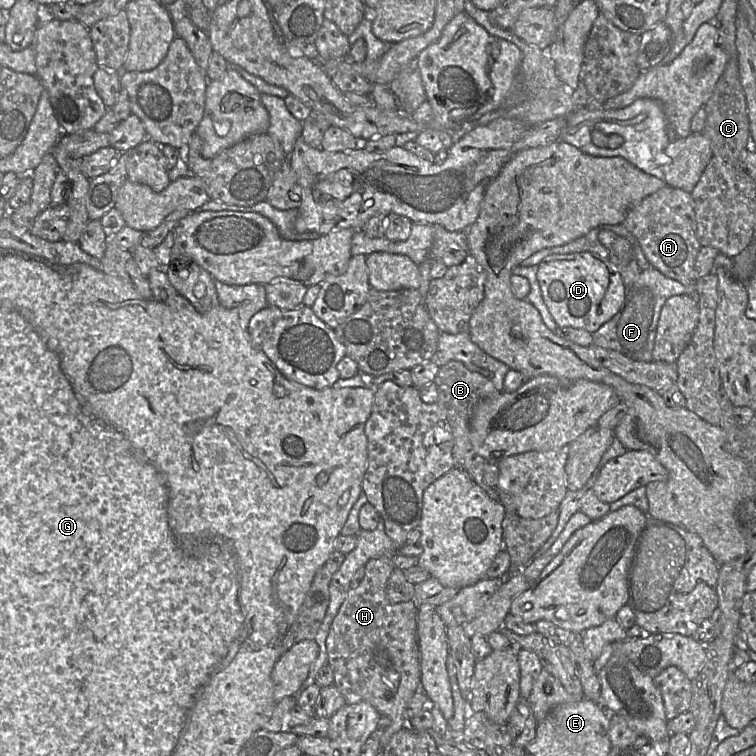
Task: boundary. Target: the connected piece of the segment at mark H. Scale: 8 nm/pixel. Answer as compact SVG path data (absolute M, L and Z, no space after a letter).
M384 555L379 558L370 559L365 567L365 575L363 580L361 581L360 585L356 588L350 588L344 602L342 603L341 607L337 615L335 616L330 631L328 633L326 639L326 650L328 656L328 662L332 668L334 674L334 684L339 690L339 692L343 695L346 704L356 704L359 702L368 702L371 704L379 713L379 715L388 716L391 719L391 724L382 734L379 742L380 742L380 752L385 748L385 746L390 742L392 736L398 732L402 727L410 727L406 723L405 717L405 709L409 702L409 700L413 697L414 693L416 692L417 688L421 686L421 668L420 668L420 657L419 657L419 649L417 643L417 608L412 600L407 602L401 603L392 603L389 601L386 595L386 584L391 576L394 565L392 562L392 557L394 555Z

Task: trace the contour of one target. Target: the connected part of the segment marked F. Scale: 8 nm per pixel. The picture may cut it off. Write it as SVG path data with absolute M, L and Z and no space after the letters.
M652 266L641 270L637 278L625 286L625 299L619 311L592 333L593 344L615 350L635 360L653 361L654 339L661 308L668 298L681 294L688 292L679 281L666 277Z

